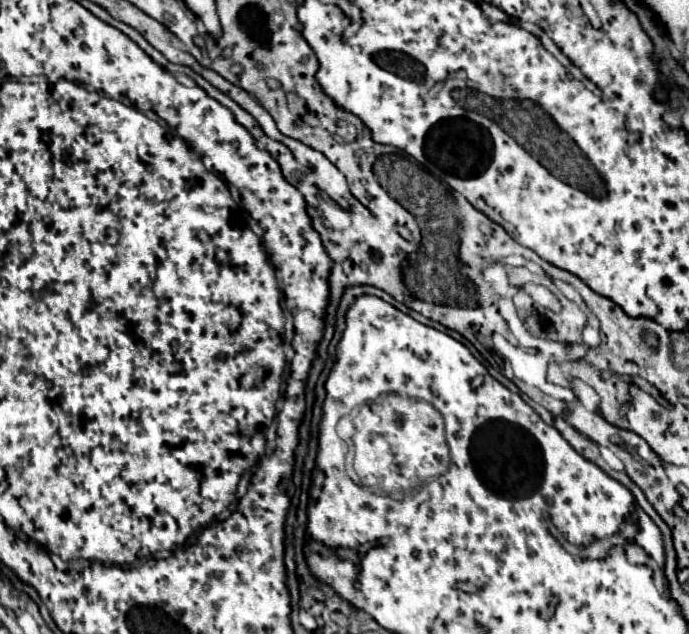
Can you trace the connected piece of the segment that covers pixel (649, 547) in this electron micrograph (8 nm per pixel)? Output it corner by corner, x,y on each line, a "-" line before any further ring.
642,512
640,516
640,530
638,530
638,544
644,548
644,552
658,560
658,562
664,562
664,546
662,546
662,534
658,530
658,526

